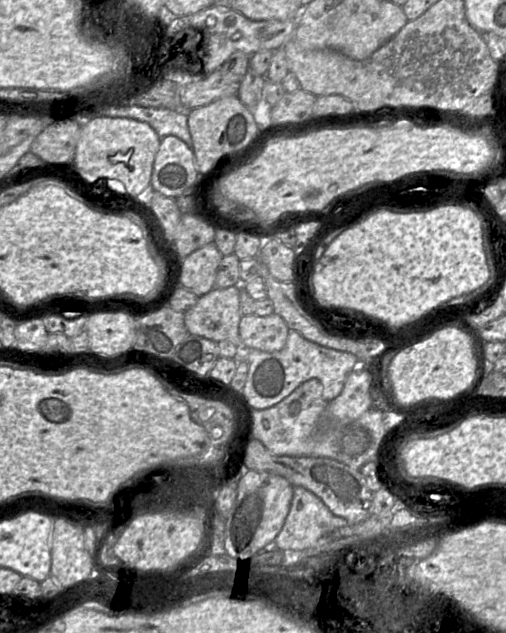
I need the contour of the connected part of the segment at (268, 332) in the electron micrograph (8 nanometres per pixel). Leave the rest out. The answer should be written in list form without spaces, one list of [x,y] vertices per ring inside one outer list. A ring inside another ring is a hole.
[[[255,314],[241,317],[239,335],[249,349],[276,352],[283,349],[289,334],[285,321],[277,314],[260,317]]]

